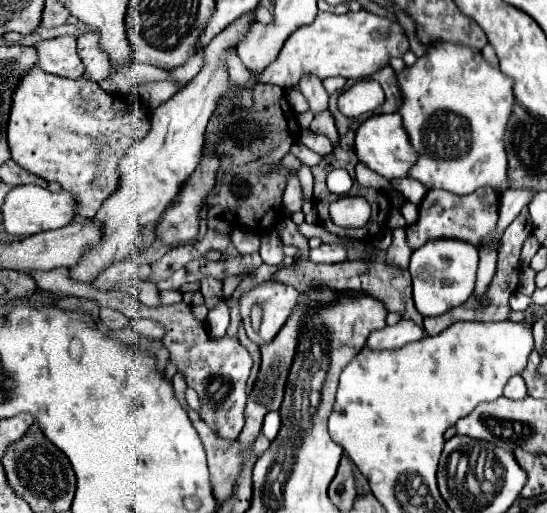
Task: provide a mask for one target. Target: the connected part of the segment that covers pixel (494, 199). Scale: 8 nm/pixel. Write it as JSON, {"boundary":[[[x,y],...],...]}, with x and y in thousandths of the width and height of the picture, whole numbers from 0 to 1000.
{"boundary":[[[892,366],[888,374],[874,370],[856,382],[830,382],[812,370],[782,370],[764,402],[768,405],[764,433],[742,444],[746,476],[753,487],[761,487],[797,464],[834,464],[834,468],[848,468],[867,480],[878,480],[878,472],[888,460],[896,460],[907,444],[910,402],[914,402],[914,374],[899,366]]]}

